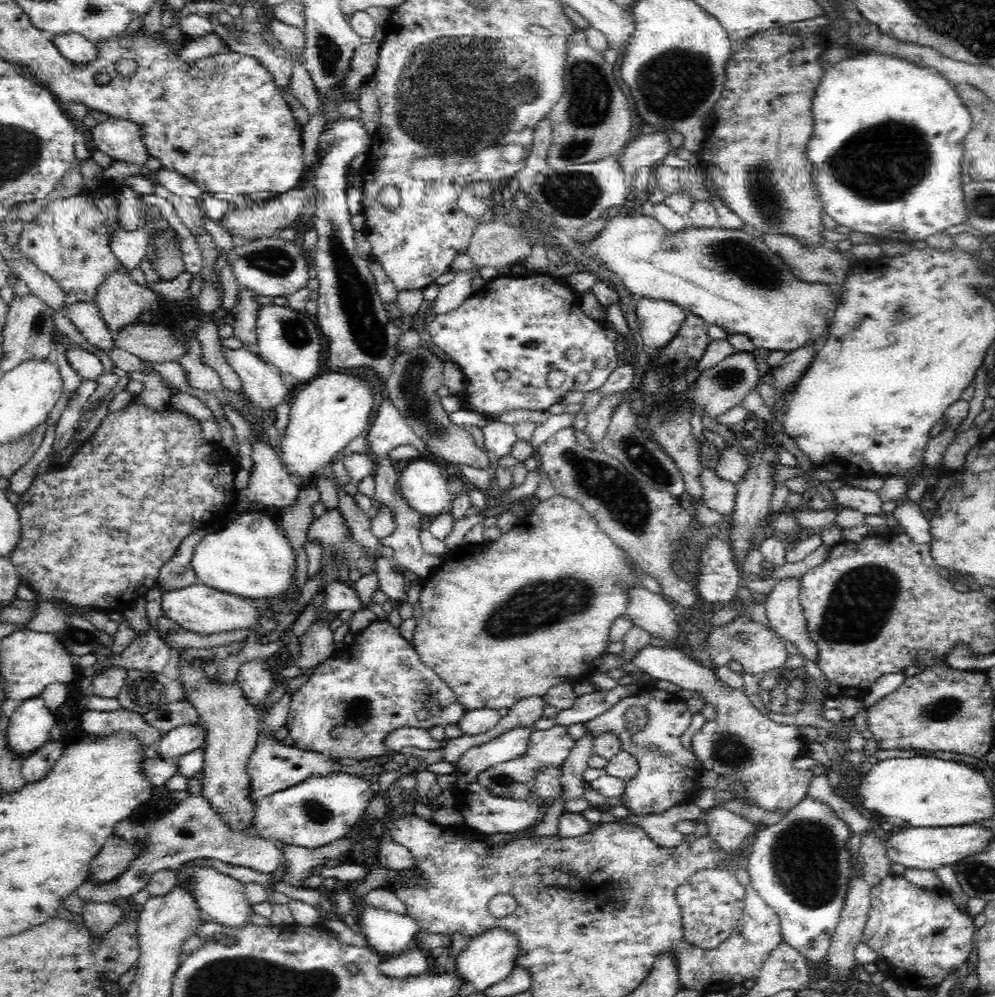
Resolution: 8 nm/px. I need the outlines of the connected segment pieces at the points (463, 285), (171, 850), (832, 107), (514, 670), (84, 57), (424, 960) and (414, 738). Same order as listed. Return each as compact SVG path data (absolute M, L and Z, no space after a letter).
M456 272L457 276L452 282L445 282L439 288L439 294L432 302L432 312L438 316L446 314L458 308L465 300L474 294L478 285L482 282L480 276L473 272Z
M190 777L187 790L192 793L181 800L172 812L149 825L151 834L144 836L142 850L130 862L130 866L114 880L107 883L92 883L90 880L78 887L78 897L83 902L115 903L116 900L133 899L133 896L147 888L148 879L159 870L177 870L188 860L208 858L236 866L247 866L260 874L273 874L282 865L282 851L271 841L257 833L230 829L220 815L210 807L202 796L202 780Z
M880 52L864 54L854 53L848 59L842 59L834 66L825 70L820 84L814 91L811 102L813 116L812 138L806 148L806 157L814 168L814 184L816 193L820 195L820 205L824 212L831 216L840 226L845 226L854 232L872 234L875 238L885 241L899 241L912 244L917 240L926 240L938 232L944 232L949 226L964 223L964 193L962 193L962 156L963 141L972 128L971 112L962 104L953 85L933 68L920 68L900 56L888 56Z
M556 495L540 504L521 520L513 529L492 542L480 544L465 544L462 548L451 550L442 559L442 564L434 568L434 574L428 576L422 582L421 595L419 597L422 617L414 630L414 648L420 661L431 670L454 692L460 704L466 711L489 708L498 710L507 707L509 709L521 698L532 696L544 697L550 687L558 684L570 683L572 685L582 681L588 681L594 674L591 668L593 660L606 653L610 628L612 624L626 614L629 605L629 590L632 587L644 587L636 575L632 572L627 552L618 548L618 545L610 540L610 537L596 524L594 517L586 512L586 509L575 500Z
M77 32L56 34L56 36L49 37L59 53L70 62L88 63L99 57L96 53L95 44L92 44L85 36Z
M410 948L398 956L389 957L378 964L378 971L390 978L408 978L426 972L429 956L419 949Z
M403 726L395 728L384 738L386 749L400 753L406 746L416 747L420 750L441 750L446 744L446 739L442 741L432 740L429 732L423 728Z

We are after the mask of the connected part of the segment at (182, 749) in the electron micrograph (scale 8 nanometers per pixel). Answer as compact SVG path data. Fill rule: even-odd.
M200 722L170 729L161 738L160 746L158 746L158 759L175 761L188 752L203 748L205 736L205 728Z

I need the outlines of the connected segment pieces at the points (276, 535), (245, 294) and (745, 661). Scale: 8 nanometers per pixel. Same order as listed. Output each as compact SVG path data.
M259 511L239 514L225 527L204 534L194 547L190 566L202 585L243 599L276 602L290 592L296 556L275 517Z
M247 288L240 293L236 308L233 308L235 320L231 326L233 327L233 338L238 338L244 347L256 354L258 337L256 337L257 324L255 318L260 305L254 302L255 297L258 295Z
M749 616L740 617L722 627L712 627L706 643L710 647L710 657L716 668L728 665L736 661L742 665L744 671L749 674L764 674L765 672L777 672L780 665L789 658L785 643L763 625L750 620Z

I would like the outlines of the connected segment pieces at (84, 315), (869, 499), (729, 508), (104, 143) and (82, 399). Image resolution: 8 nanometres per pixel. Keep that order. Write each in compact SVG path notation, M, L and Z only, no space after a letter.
M95 302L68 303L63 308L63 314L98 350L106 352L116 347L111 337L112 333Z
M843 485L834 492L837 504L843 508L859 510L862 514L883 514L883 500L878 491Z
M703 466L699 472L699 479L706 506L731 518L737 493L736 484L716 477L714 469Z
M109 117L91 132L91 146L112 157L112 161L144 167L151 158L141 138L142 129L129 120Z
M81 379L81 384L68 400L66 410L56 424L55 439L52 448L52 452L57 450L58 453L56 456L71 442L72 437L77 431L78 420L80 420L84 404L96 392L96 387L96 381Z

